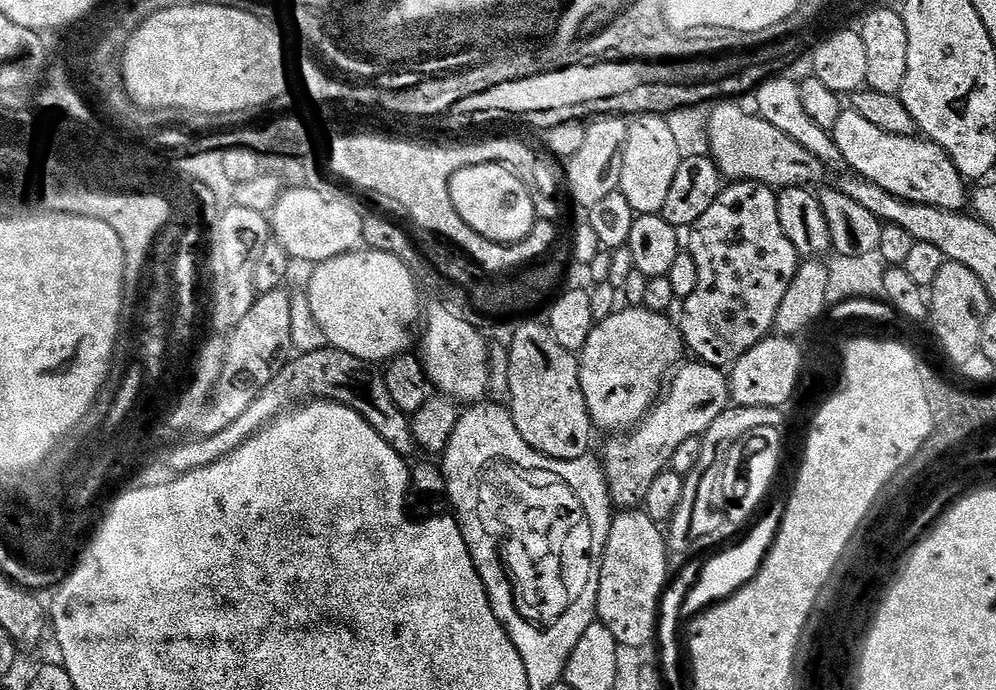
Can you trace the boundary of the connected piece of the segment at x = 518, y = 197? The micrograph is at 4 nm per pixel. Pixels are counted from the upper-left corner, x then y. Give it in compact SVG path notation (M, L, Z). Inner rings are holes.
M467 164L462 170L458 170L450 178L450 198L454 202L454 210L466 222L469 228L475 230L482 239L488 239L498 245L516 244L531 234L533 226L537 222L536 207L530 202L528 188L513 169L502 164Z

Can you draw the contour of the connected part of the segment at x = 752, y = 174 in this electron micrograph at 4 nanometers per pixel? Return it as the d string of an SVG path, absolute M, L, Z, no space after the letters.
M720 102L708 113L708 150L721 177L732 182L753 180L773 190L816 186L812 184L818 183L822 175L818 158L814 158L810 150L798 146L794 138L786 138L786 134L770 126L770 122L736 104L739 103Z

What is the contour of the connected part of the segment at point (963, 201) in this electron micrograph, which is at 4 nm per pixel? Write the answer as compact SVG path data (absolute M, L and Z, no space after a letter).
M851 110L844 111L831 133L838 150L842 150L845 165L849 169L853 168L856 171L853 173L859 179L874 182L874 186L882 186L882 190L886 190L886 194L911 204L925 204L926 206L941 208L947 212L965 211L970 200L970 188L967 188L969 185L966 183L965 177L960 175L951 158L931 140L916 136L886 134L886 130L878 130L878 126L866 122L866 118L862 118L862 114Z

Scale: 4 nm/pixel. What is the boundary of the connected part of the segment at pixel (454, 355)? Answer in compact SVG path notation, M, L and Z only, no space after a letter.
M448 304L427 305L422 316L424 341L418 355L424 361L424 372L429 385L439 395L464 406L483 401L489 395L488 370L490 367L490 344L468 320L463 320Z

